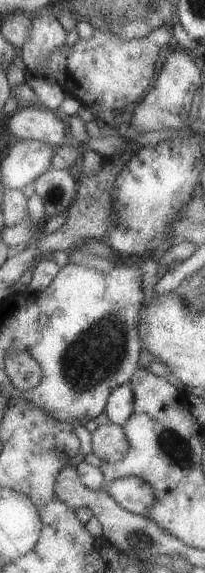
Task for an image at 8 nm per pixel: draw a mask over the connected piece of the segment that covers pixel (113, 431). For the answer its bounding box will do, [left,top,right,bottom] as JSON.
[92,421,128,462]

